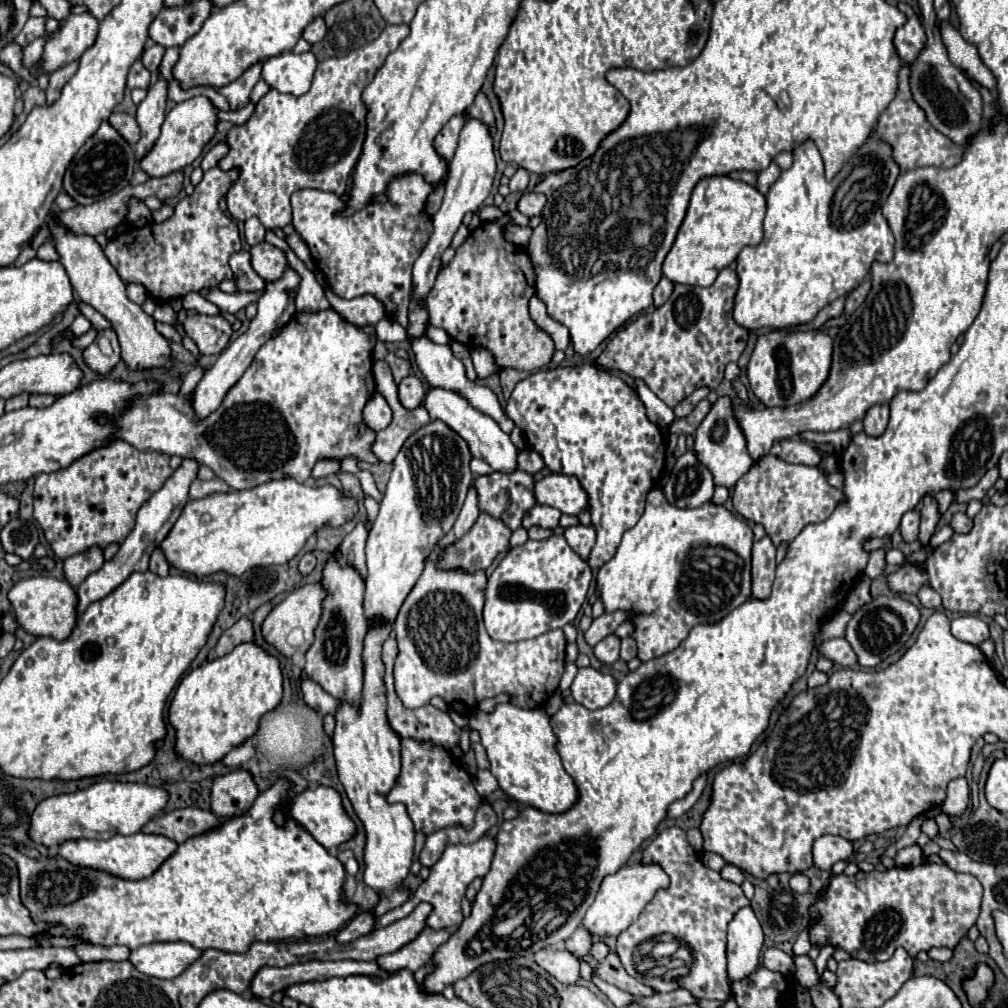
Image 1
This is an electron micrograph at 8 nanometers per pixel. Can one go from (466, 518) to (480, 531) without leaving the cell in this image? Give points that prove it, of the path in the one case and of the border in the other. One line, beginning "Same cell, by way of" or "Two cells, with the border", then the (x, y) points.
Two cells, with the border (452, 543), (452, 541), (459, 540), (464, 533), (468, 532), (468, 529), (471, 529), (471, 526), (476, 522), (476, 517), (479, 517), (480, 511)

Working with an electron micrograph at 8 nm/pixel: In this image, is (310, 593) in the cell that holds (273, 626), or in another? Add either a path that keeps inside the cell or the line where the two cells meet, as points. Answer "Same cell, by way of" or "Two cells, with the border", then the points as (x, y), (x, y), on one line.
Same cell, by way of (288, 607)

